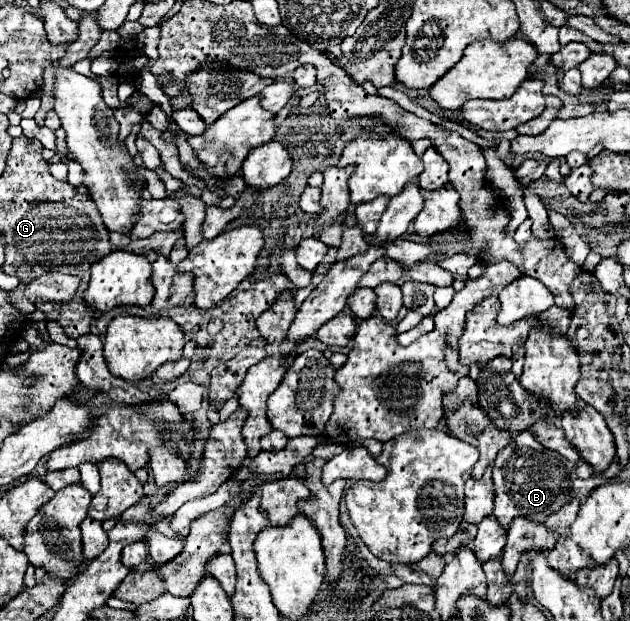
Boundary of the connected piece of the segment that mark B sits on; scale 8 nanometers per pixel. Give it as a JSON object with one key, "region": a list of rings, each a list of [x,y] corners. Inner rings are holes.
{"region":[[[524,430],[516,438],[512,438],[512,442],[496,456],[496,462],[494,462],[494,490],[496,490],[494,516],[500,522],[500,526],[504,526],[506,530],[510,528],[510,522],[518,516],[524,516],[532,522],[546,522],[546,518],[550,514],[558,512],[572,498],[582,496],[582,500],[584,500],[596,488],[594,476],[598,476],[598,474],[592,474],[592,468],[588,468],[582,460],[574,462],[552,450],[544,450],[544,446],[540,446],[540,442],[536,442],[536,438],[532,438],[532,432]]]}

